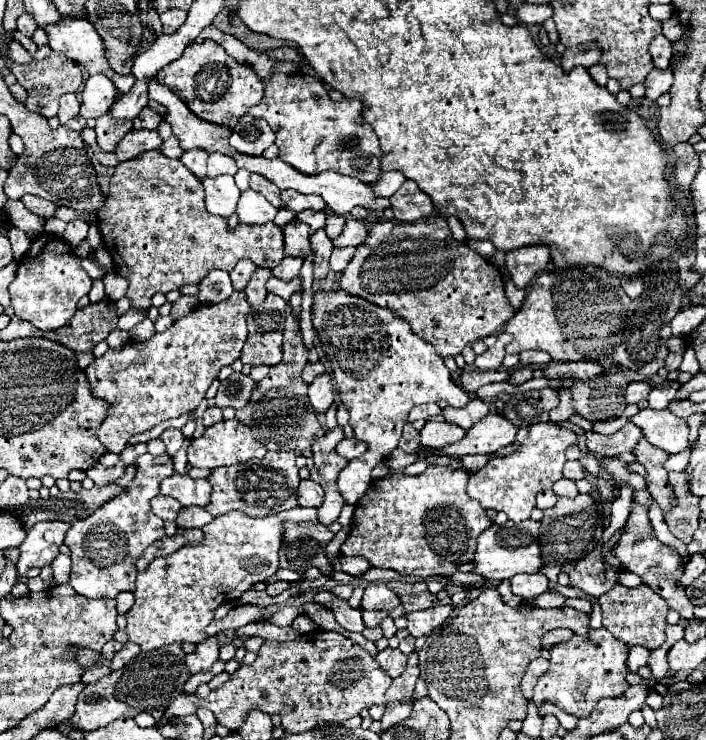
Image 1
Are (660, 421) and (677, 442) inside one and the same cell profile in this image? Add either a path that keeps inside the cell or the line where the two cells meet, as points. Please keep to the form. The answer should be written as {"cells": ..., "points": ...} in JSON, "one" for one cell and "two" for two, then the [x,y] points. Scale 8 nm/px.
{"cells":"one","points":[[668,434]]}

